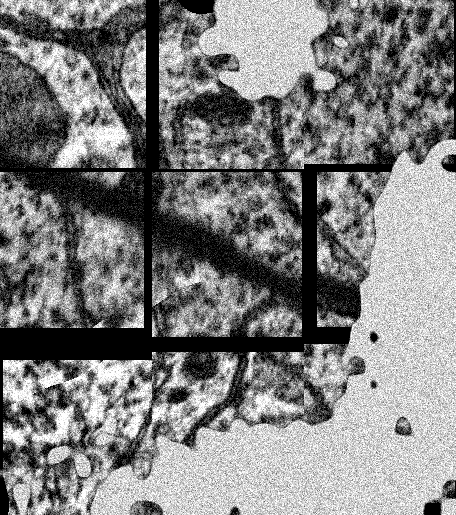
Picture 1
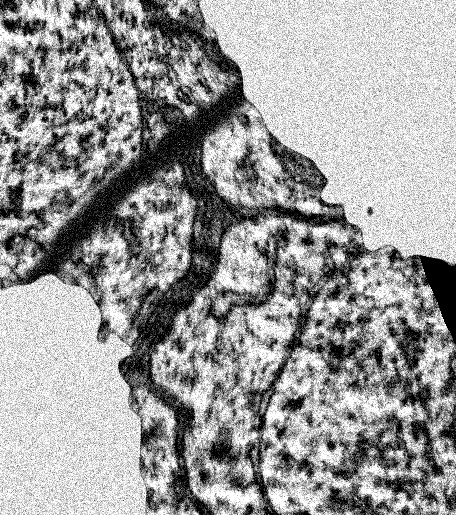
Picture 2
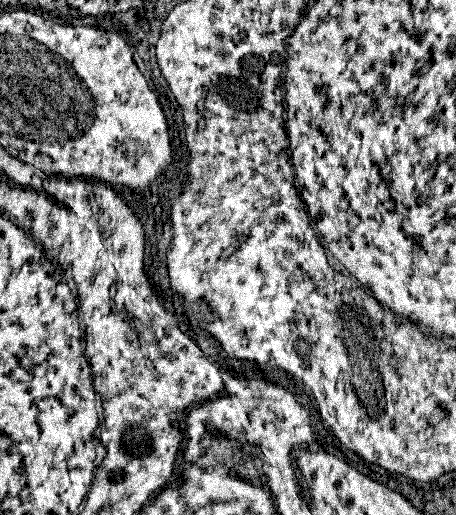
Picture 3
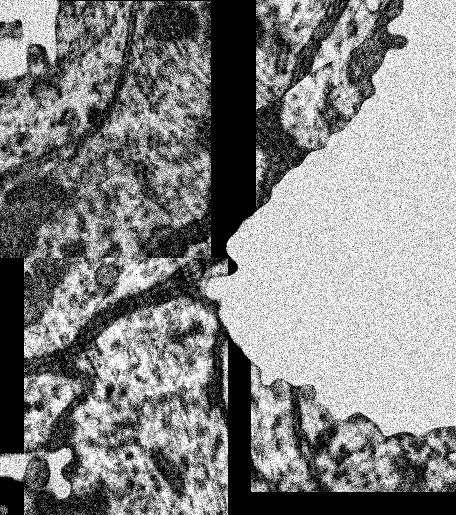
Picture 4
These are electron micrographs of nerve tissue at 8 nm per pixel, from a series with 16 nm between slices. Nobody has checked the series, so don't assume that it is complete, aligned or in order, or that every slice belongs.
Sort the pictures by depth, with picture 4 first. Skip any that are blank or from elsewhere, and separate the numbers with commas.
4, 2, 1, 3

